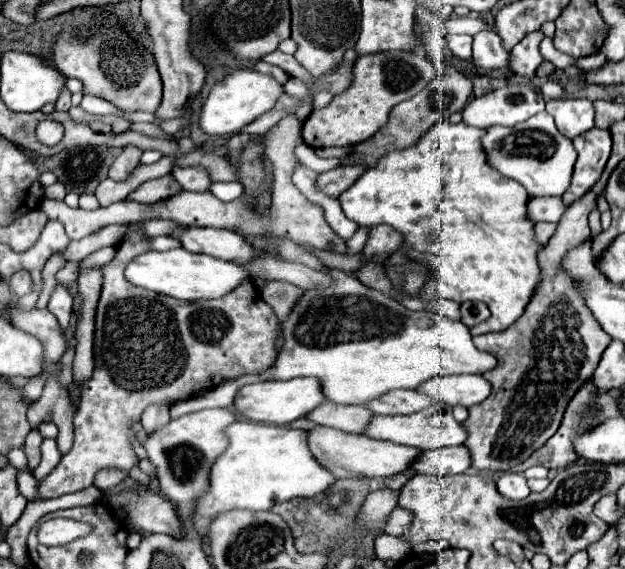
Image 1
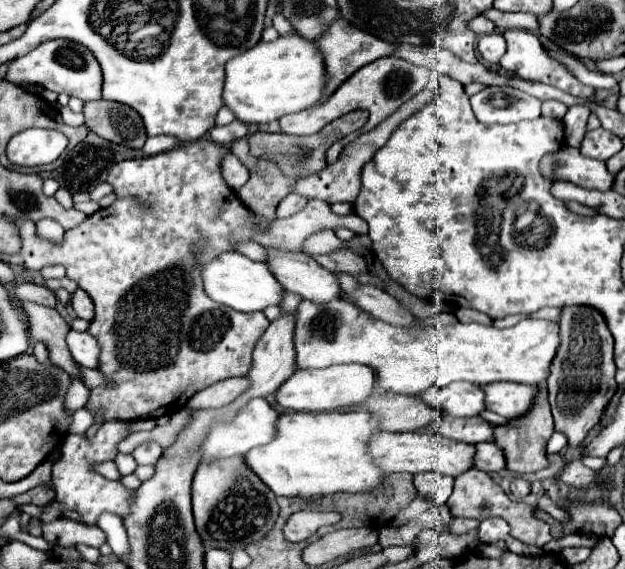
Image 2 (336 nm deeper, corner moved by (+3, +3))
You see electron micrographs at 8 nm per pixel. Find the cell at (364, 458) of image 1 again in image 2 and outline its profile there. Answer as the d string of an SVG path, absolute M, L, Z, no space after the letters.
M379 431L371 439L371 449L373 449L373 459L379 469L385 473L425 473L425 471L435 471L441 475L457 477L459 473L465 473L467 469L473 467L475 461L475 445L471 443L461 443L461 441L451 441L435 431L413 431L413 433L387 433Z

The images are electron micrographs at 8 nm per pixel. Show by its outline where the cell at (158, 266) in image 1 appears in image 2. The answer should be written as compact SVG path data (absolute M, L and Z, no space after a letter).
M233 251L233 253L223 253L215 261L207 263L203 267L203 283L207 295L223 305L229 305L237 311L251 313L251 311L263 311L269 305L279 305L283 299L283 285L275 279L275 275L269 271L265 263L251 261L249 257Z

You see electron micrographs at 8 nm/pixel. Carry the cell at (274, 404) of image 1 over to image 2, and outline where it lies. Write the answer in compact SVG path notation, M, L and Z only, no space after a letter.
M335 365L327 369L297 369L277 391L277 403L293 411L333 411L365 401L375 387L375 373L367 365Z

